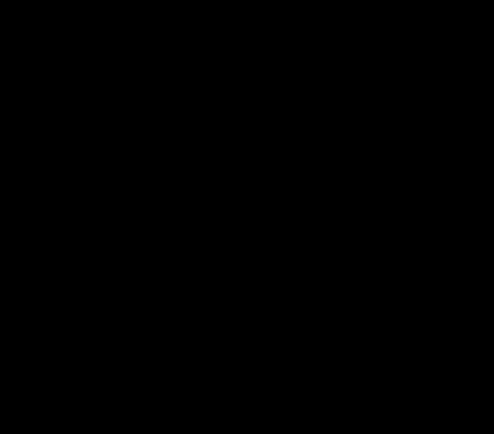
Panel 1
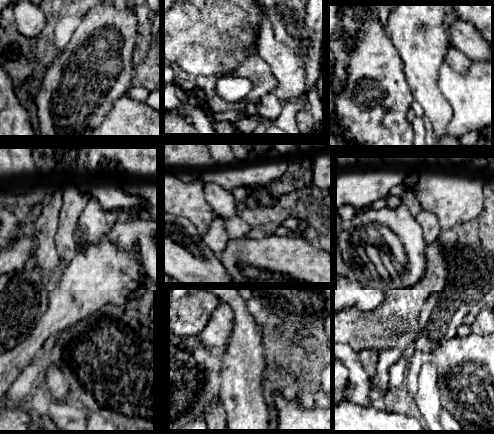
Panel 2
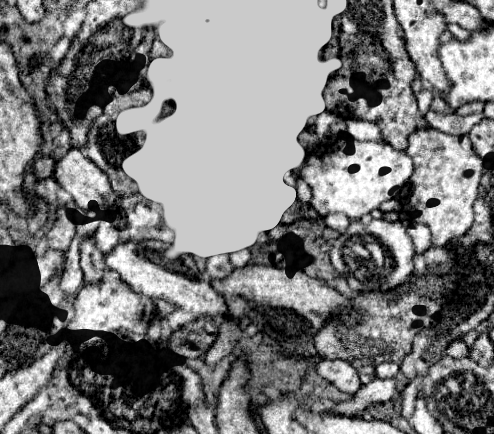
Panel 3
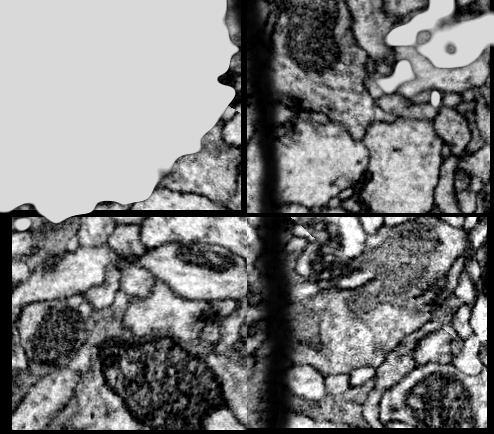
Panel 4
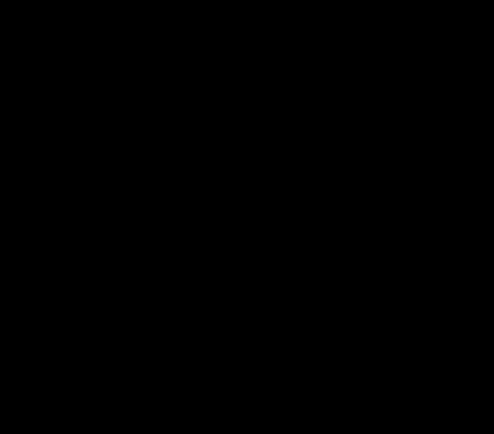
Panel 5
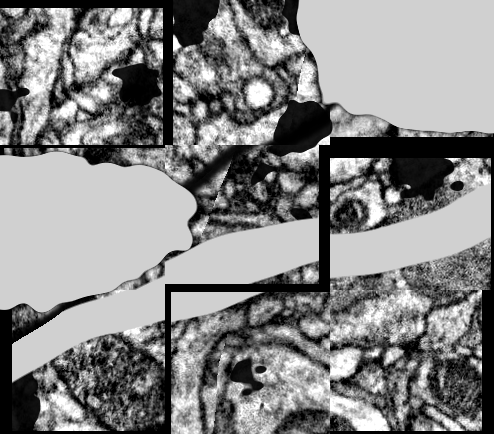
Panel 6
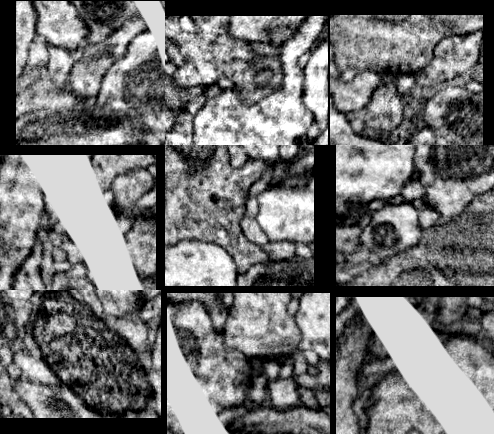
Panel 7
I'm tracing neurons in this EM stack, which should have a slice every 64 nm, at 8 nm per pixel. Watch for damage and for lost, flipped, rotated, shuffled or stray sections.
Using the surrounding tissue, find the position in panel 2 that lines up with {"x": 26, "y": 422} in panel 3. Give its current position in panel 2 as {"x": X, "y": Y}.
{"x": 15, "y": 404}

